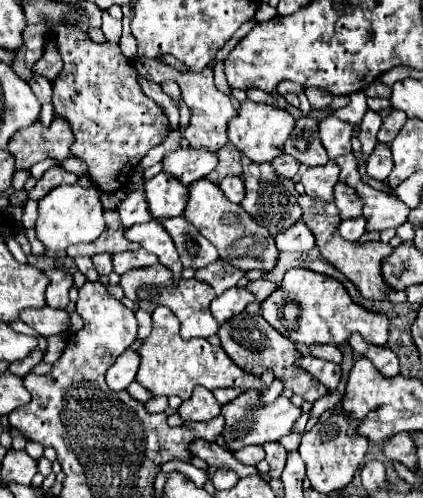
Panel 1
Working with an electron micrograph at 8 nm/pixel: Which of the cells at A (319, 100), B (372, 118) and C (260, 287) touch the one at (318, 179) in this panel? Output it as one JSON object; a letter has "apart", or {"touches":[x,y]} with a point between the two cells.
{"A":"apart","B":"apart","C":"apart"}

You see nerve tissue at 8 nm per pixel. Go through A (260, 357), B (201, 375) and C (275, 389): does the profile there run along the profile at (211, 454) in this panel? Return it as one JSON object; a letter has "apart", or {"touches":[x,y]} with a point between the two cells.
{"A":"apart","B":"apart","C":"apart"}

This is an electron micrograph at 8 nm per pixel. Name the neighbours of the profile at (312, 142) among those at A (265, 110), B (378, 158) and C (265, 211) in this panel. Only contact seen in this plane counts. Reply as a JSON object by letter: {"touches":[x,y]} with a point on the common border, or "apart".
{"A":{"touches":[288,136]},"B":"apart","C":"apart"}

